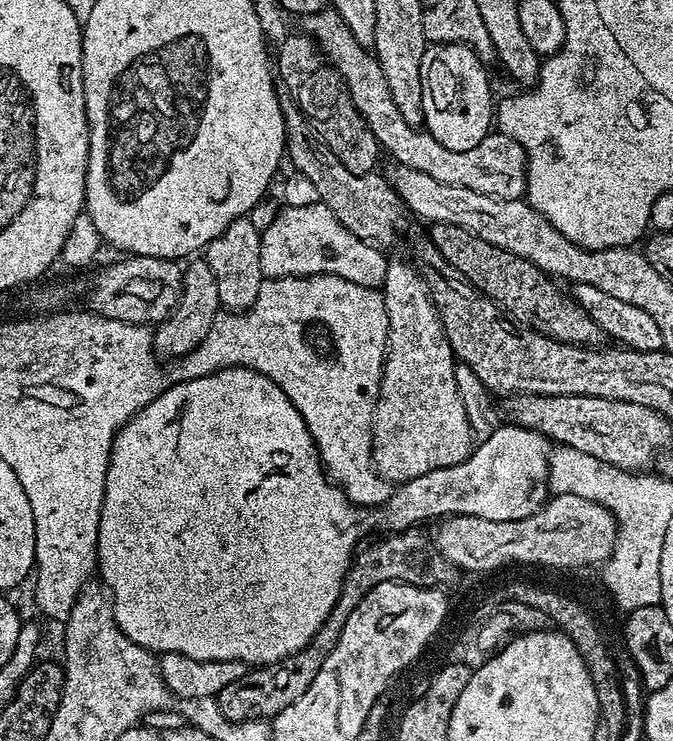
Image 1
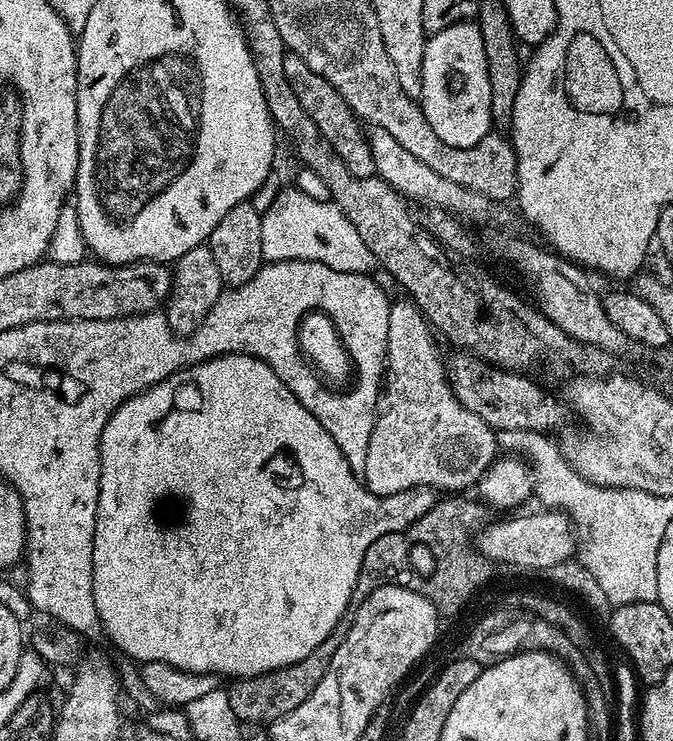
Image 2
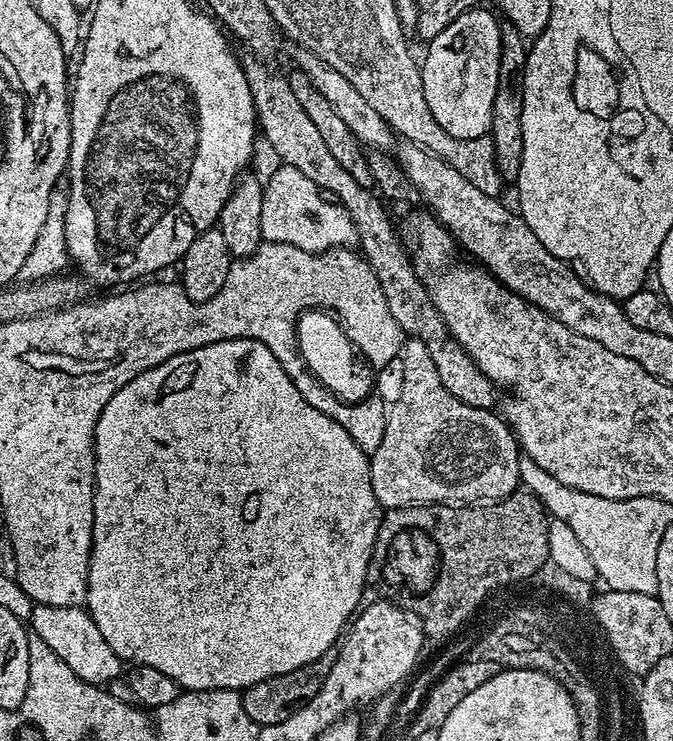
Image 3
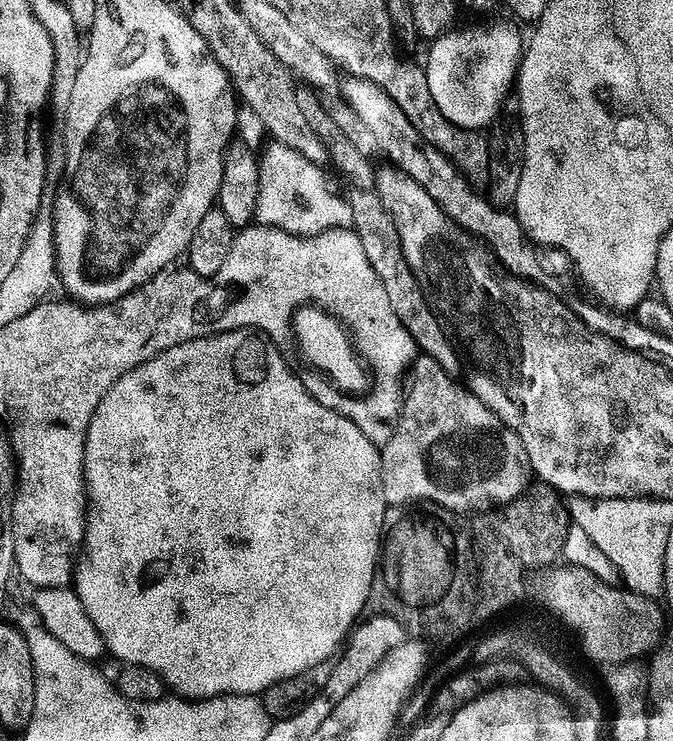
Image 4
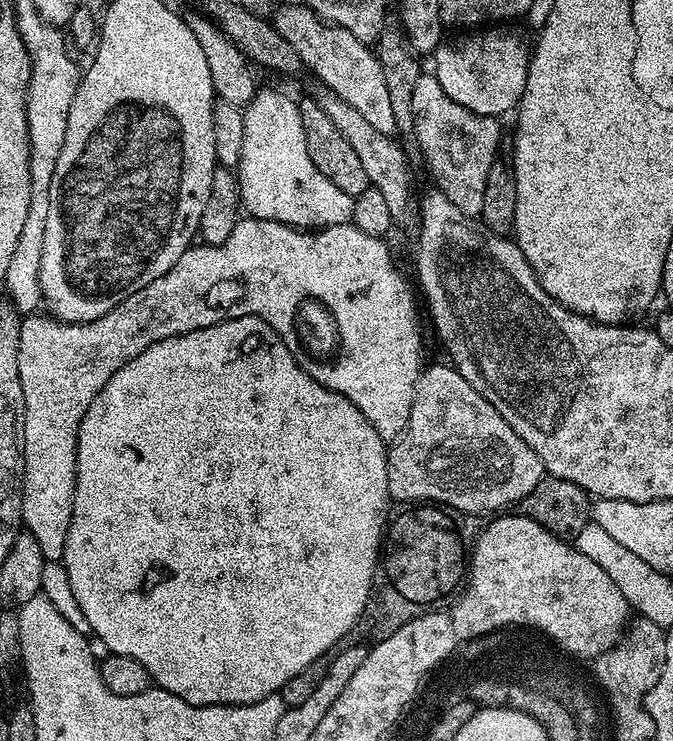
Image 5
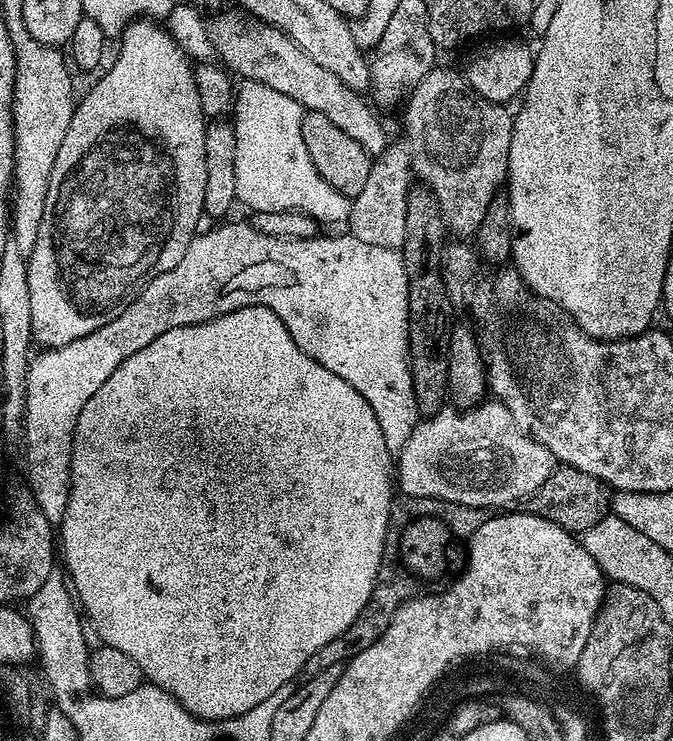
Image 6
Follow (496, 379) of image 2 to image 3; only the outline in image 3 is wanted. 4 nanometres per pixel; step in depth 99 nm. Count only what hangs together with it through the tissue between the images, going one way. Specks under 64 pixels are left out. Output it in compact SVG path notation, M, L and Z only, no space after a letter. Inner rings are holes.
M248 58L243 61L246 82L250 86L250 94L254 98L256 123L259 131L268 139L268 144L281 157L283 163L294 166L310 178L325 193L331 194L350 214L358 233L358 244L368 265L374 270L378 278L378 286L382 286L382 294L386 294L386 306L390 306L390 314L394 314L394 322L398 322L401 333L405 337L422 342L430 354L434 367L438 369L438 378L458 402L466 402L466 406L475 408L495 409L496 385L474 366L474 362L462 350L462 346L452 337L450 330L438 314L434 302L430 302L430 294L426 286L416 276L412 261L405 245L398 239L392 228L387 212L384 210L385 201L372 188L363 188L334 162L334 154L322 142L322 134L310 122L306 110L294 98L294 90L290 90L290 82L282 71L275 72L271 63L260 58Z

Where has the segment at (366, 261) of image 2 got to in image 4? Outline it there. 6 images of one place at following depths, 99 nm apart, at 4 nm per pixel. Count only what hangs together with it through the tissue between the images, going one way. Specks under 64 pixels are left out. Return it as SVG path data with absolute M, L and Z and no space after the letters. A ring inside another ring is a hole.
M277 142L269 143L269 145L269 148L264 153L261 151L258 156L260 193L256 202L255 223L265 224L295 236L317 236L320 232L326 232L331 228L352 228L352 211L347 199L343 195L340 197L338 193L332 192L331 186L324 178L322 172L324 170L290 146Z

